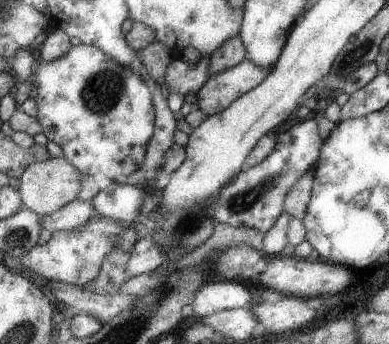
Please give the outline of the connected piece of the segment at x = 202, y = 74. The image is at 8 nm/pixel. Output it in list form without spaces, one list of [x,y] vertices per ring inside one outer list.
[[[176,55],[174,62],[167,68],[165,79],[172,89],[178,89],[184,96],[198,92],[210,78],[211,56],[202,55],[198,62],[190,64]]]

